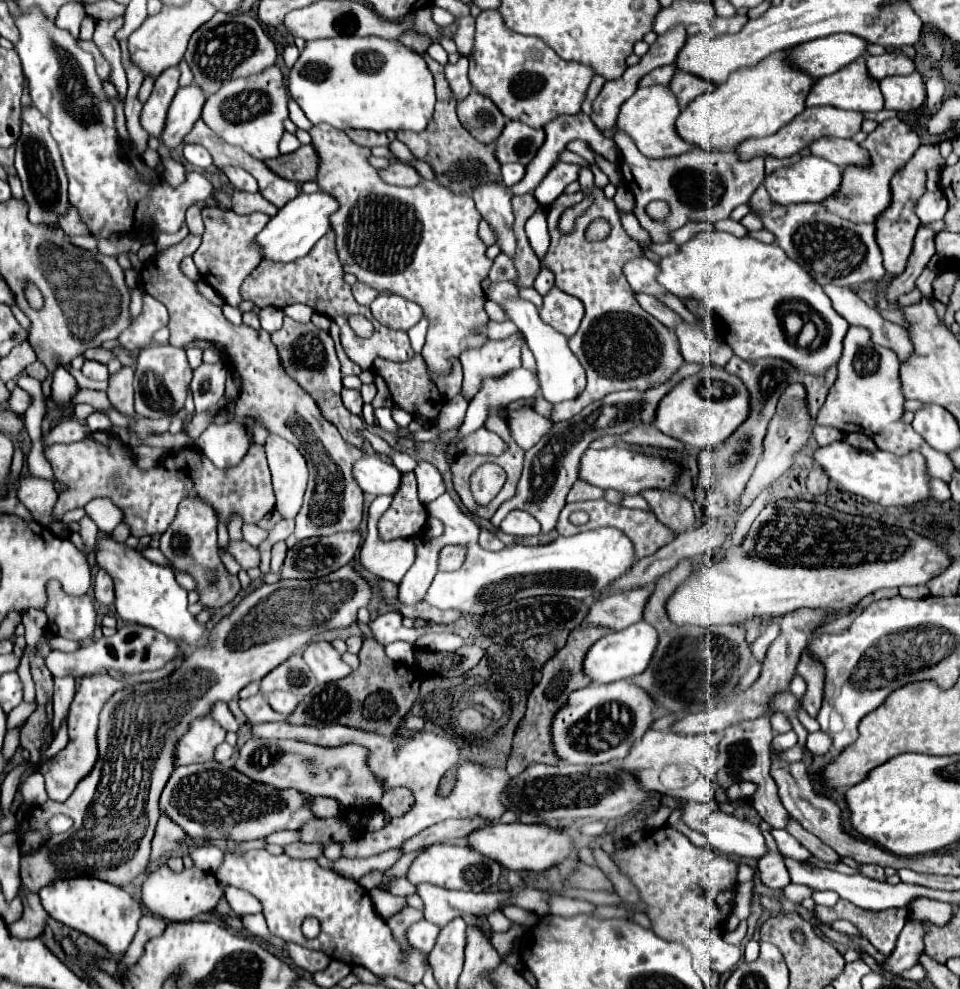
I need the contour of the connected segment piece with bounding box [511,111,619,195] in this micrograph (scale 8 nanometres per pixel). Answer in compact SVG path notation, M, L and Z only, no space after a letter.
M579 111L577 115L559 115L557 119L553 119L553 123L549 123L549 127L545 127L545 133L547 133L545 143L543 143L543 147L537 151L537 155L533 157L533 161L527 165L525 177L523 177L517 185L511 187L513 195L531 193L531 191L539 185L539 181L545 177L545 173L553 167L553 163L557 161L557 157L559 157L559 153L565 149L565 145L567 145L569 141L573 141L573 139L587 141L601 157L605 157L605 159L611 161L611 163L617 163L617 161L619 161L619 149L617 149L617 145L615 145L609 137L605 137L605 135L593 125L593 121L589 119L589 115L585 115L585 113L581 113L581 111Z

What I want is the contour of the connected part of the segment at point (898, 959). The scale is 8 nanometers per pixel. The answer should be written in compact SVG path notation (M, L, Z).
M909 919L903 931L899 933L895 951L887 957L883 967L893 973L903 973L905 969L917 965L923 953L923 935L925 935L925 921Z

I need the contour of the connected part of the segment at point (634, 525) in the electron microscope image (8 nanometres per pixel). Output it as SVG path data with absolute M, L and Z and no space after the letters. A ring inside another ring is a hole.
M599 499L599 501L579 501L579 503L569 503L569 505L561 511L561 517L559 517L559 523L557 523L557 533L559 533L561 537L571 537L571 535L577 535L577 533L581 533L581 531L589 531L589 529L597 529L597 527L617 527L619 531L623 531L623 533L631 539L637 557L653 555L657 549L661 549L665 543L671 541L669 537L675 537L673 531L669 531L667 527L663 527L661 521L657 521L657 517L653 515L653 511L627 509L627 507L621 507L621 505L611 505L611 503L607 503L605 499ZM573 511L585 511L585 513L589 513L589 523L581 525L581 527L571 525L569 515L571 515Z

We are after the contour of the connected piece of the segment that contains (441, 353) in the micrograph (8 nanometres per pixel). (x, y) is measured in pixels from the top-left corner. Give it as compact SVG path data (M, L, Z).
M321 123L309 129L311 145L321 159L317 169L319 191L329 191L339 201L339 209L329 217L331 229L335 231L337 253L343 271L353 273L357 281L375 289L381 295L401 295L417 305L421 305L423 315L429 321L427 341L421 351L427 373L431 381L441 375L449 375L451 361L459 359L461 351L469 347L481 347L487 337L477 329L489 323L485 311L485 293L481 281L489 275L491 261L485 257L485 243L477 235L477 225L481 221L479 211L469 195L453 195L449 189L441 187L437 181L421 181L417 187L397 187L387 185L379 179L377 171L369 165L367 157L371 151L367 147L355 145L343 131Z

